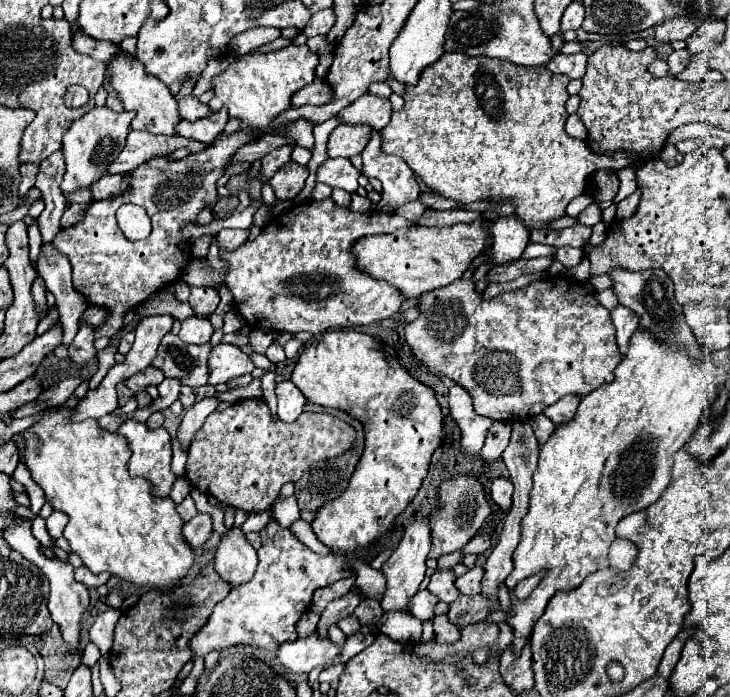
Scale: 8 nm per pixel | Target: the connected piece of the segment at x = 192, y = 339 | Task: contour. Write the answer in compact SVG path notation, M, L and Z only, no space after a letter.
M187 317L181 321L181 331L179 331L179 339L185 343L193 343L193 345L203 345L209 343L213 335L213 327L209 323L209 319L201 319L201 317Z

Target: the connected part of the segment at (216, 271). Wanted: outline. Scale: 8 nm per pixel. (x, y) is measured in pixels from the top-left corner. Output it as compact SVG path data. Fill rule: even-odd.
M217 236L214 237L208 250L206 262L189 262L183 273L182 280L193 286L205 286L218 289L224 284L227 265L219 257Z

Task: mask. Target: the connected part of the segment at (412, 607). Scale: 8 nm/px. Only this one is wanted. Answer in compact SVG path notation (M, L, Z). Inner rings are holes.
M417 591L417 593L411 597L411 601L409 601L409 605L407 605L407 611L409 611L411 615L415 615L417 619L421 619L421 621L433 619L433 617L435 617L435 615L433 615L435 603L437 603L435 595L431 595L429 591Z

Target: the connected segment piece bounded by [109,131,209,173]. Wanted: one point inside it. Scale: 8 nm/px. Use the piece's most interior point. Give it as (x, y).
(141, 146)

